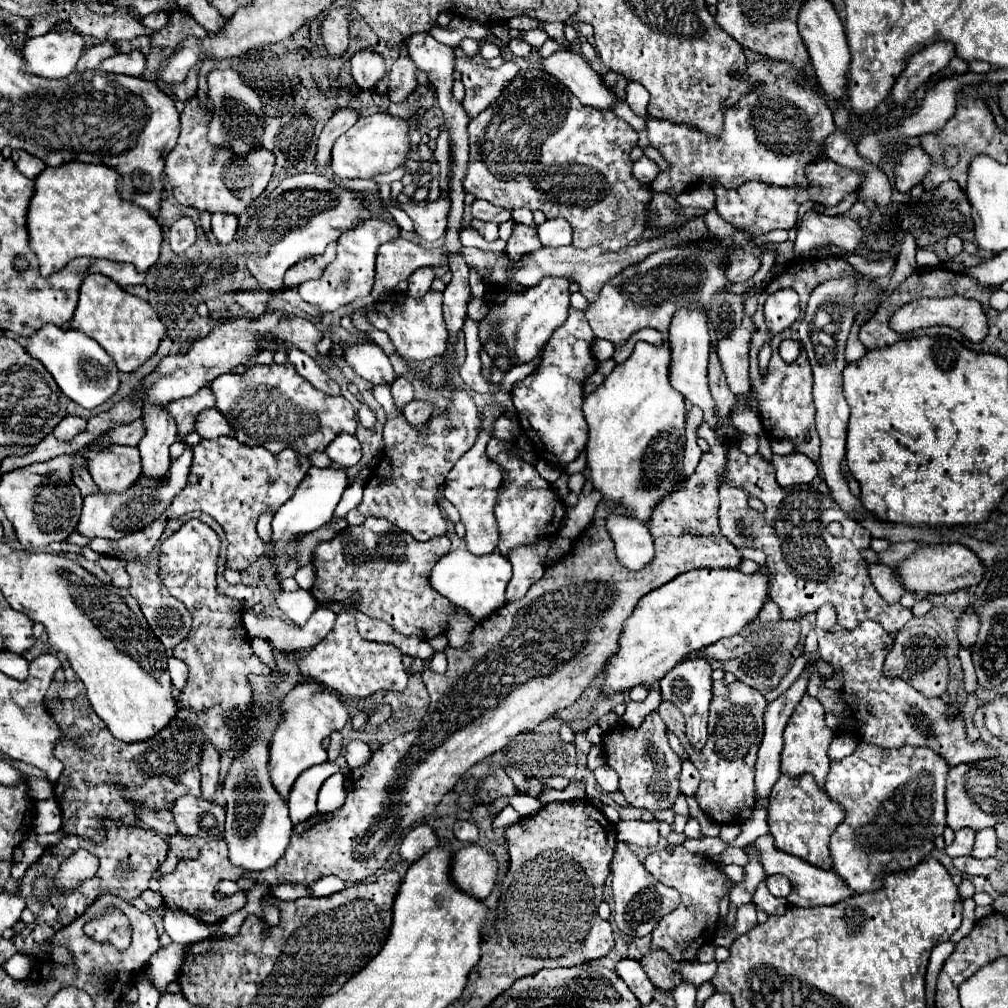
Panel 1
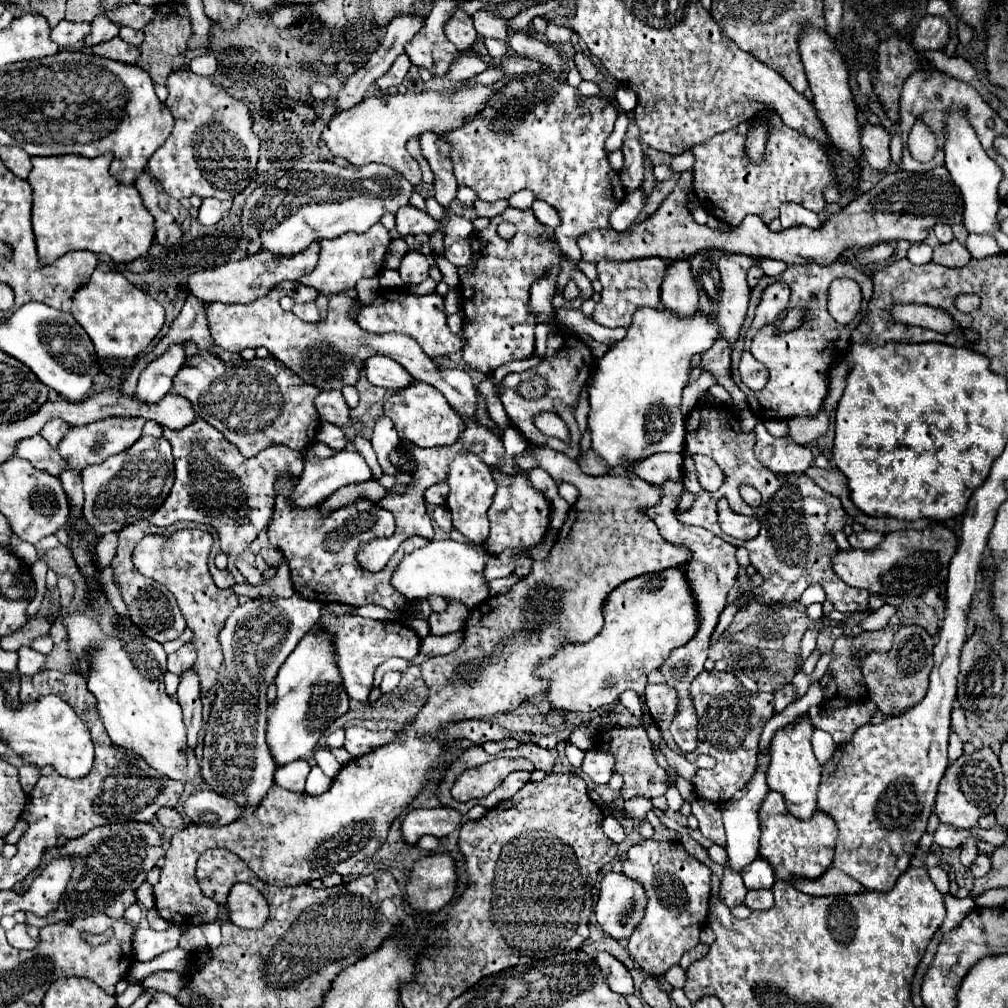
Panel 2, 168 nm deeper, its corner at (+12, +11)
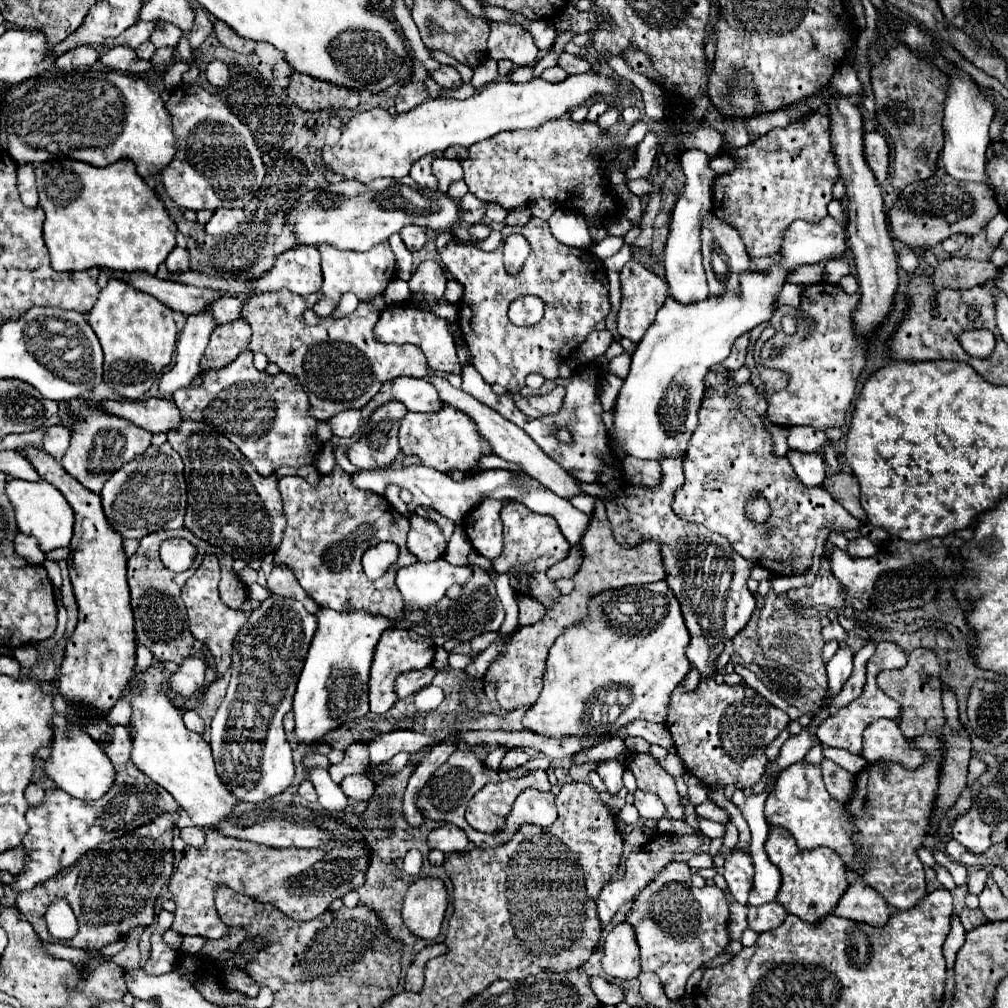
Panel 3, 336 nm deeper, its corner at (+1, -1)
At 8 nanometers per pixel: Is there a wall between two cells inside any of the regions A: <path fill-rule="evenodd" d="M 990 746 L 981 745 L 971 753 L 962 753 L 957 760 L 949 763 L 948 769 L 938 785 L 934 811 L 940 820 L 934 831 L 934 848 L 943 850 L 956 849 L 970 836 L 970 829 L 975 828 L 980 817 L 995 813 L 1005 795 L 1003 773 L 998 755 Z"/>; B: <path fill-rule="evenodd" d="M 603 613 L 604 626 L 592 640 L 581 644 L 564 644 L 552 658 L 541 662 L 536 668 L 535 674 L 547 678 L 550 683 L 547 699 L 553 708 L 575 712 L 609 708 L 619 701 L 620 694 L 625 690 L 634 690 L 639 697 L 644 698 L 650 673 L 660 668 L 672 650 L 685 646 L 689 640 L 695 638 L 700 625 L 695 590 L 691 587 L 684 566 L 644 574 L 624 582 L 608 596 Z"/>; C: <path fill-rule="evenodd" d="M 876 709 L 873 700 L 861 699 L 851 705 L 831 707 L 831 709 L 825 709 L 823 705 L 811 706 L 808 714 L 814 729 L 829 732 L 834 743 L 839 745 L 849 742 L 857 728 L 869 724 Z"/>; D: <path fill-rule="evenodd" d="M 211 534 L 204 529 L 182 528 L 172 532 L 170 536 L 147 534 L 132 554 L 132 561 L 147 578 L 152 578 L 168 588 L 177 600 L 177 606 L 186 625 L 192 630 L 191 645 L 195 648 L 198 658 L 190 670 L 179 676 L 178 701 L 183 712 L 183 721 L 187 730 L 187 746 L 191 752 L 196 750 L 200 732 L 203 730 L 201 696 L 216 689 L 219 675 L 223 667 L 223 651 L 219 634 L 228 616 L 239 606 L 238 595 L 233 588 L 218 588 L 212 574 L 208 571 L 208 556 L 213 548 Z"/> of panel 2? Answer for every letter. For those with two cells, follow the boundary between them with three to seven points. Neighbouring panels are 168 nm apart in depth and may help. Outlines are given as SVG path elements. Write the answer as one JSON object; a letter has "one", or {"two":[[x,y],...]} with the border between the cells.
{"A":{"two":[[940,823],[950,823],[969,830]]},"B":"one","C":"one","D":{"two":[[191,668],[199,680],[199,692],[201,695]]}}

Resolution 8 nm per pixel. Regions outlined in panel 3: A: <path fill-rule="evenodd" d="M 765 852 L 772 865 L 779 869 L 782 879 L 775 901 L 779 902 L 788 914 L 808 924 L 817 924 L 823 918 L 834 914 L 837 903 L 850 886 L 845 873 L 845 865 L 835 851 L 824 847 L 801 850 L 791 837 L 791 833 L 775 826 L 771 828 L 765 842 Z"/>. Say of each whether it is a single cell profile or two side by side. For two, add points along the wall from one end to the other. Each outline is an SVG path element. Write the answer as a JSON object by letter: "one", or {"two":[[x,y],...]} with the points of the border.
{"A":"one"}

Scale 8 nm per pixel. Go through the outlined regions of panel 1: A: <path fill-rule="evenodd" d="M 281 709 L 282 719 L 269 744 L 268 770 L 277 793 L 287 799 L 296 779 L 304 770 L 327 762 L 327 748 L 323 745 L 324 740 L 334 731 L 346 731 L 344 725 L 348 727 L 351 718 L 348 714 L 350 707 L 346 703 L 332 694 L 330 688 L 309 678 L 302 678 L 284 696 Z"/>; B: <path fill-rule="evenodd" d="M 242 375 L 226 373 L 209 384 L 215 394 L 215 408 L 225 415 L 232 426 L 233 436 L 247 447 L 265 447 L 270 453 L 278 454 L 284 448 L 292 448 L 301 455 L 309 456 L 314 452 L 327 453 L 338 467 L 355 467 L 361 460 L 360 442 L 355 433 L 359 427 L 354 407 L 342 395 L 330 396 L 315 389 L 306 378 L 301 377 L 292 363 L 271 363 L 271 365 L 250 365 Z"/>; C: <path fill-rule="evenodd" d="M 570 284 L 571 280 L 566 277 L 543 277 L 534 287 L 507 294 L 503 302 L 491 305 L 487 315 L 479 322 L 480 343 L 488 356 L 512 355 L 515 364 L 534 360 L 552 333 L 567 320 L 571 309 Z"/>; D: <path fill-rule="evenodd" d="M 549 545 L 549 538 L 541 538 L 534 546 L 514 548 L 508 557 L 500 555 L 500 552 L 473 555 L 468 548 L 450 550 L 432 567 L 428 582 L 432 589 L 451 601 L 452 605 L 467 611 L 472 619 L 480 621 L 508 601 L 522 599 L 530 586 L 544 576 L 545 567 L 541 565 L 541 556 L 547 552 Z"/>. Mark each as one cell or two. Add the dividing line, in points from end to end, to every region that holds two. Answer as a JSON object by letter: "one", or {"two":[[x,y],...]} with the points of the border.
{"A":"one","B":{"two":[[354,435],[350,432],[340,432],[327,445],[324,449],[325,451]]},"C":"one","D":{"two":[[507,557],[512,567],[512,574],[506,583],[504,594],[504,598],[507,601]]}}

